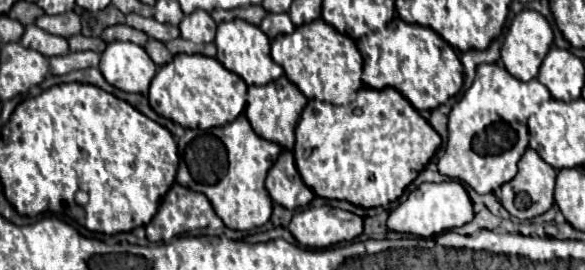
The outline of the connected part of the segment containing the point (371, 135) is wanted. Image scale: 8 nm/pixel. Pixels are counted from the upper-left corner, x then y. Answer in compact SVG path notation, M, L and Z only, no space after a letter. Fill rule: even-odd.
M362 86L354 100L346 106L338 106L322 100L308 100L308 106L302 110L300 122L296 126L296 146L294 162L296 168L310 190L328 200L348 200L354 206L376 208L394 202L404 192L404 188L424 170L440 148L438 132L406 102L402 94L394 88L374 90Z

